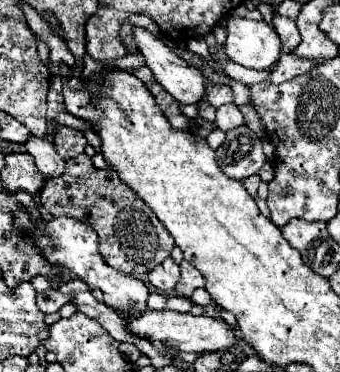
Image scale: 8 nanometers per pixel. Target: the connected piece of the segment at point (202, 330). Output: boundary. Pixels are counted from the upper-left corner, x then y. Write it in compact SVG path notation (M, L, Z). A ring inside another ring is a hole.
M146 310L144 314L140 314L138 318L126 318L128 322L128 330L154 340L154 342L162 342L164 346L172 346L180 352L220 352L220 350L228 350L236 344L236 332L226 324L220 322L216 318L210 316L192 316L192 314L178 314L172 310L162 310L162 312L152 312Z

